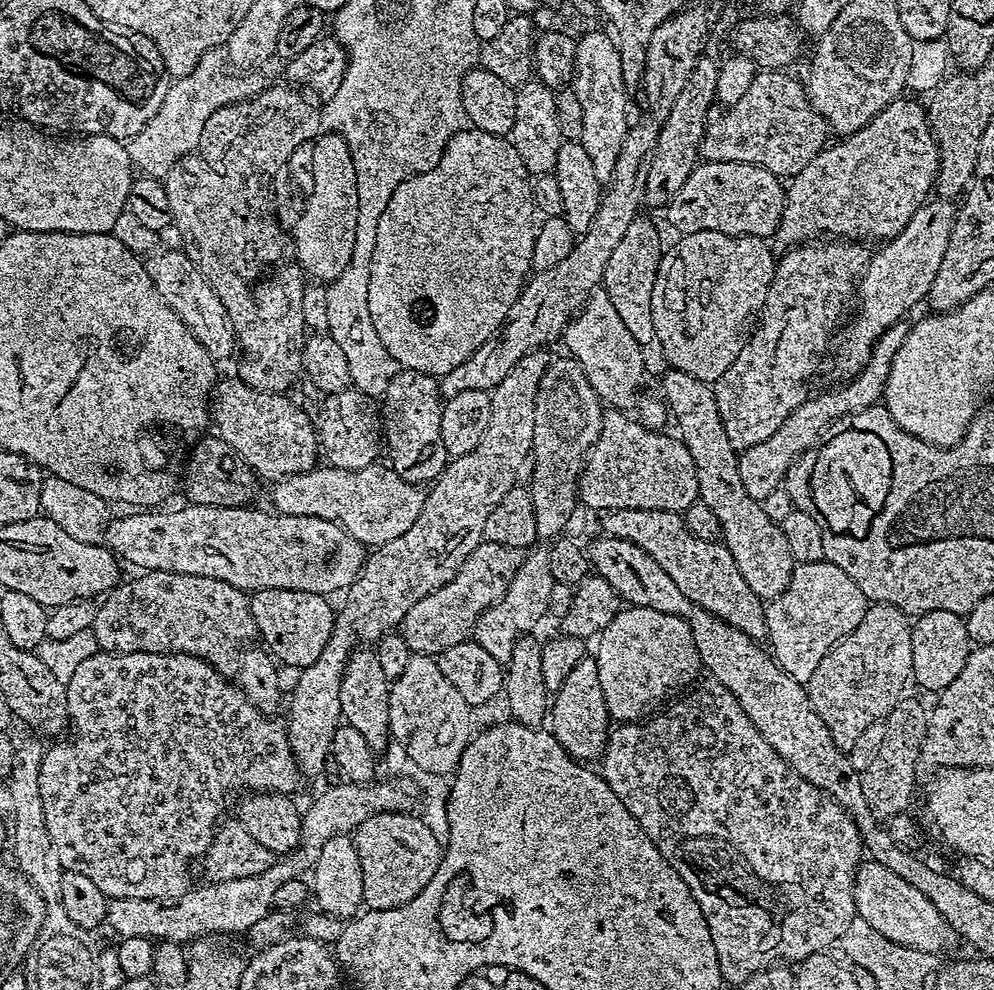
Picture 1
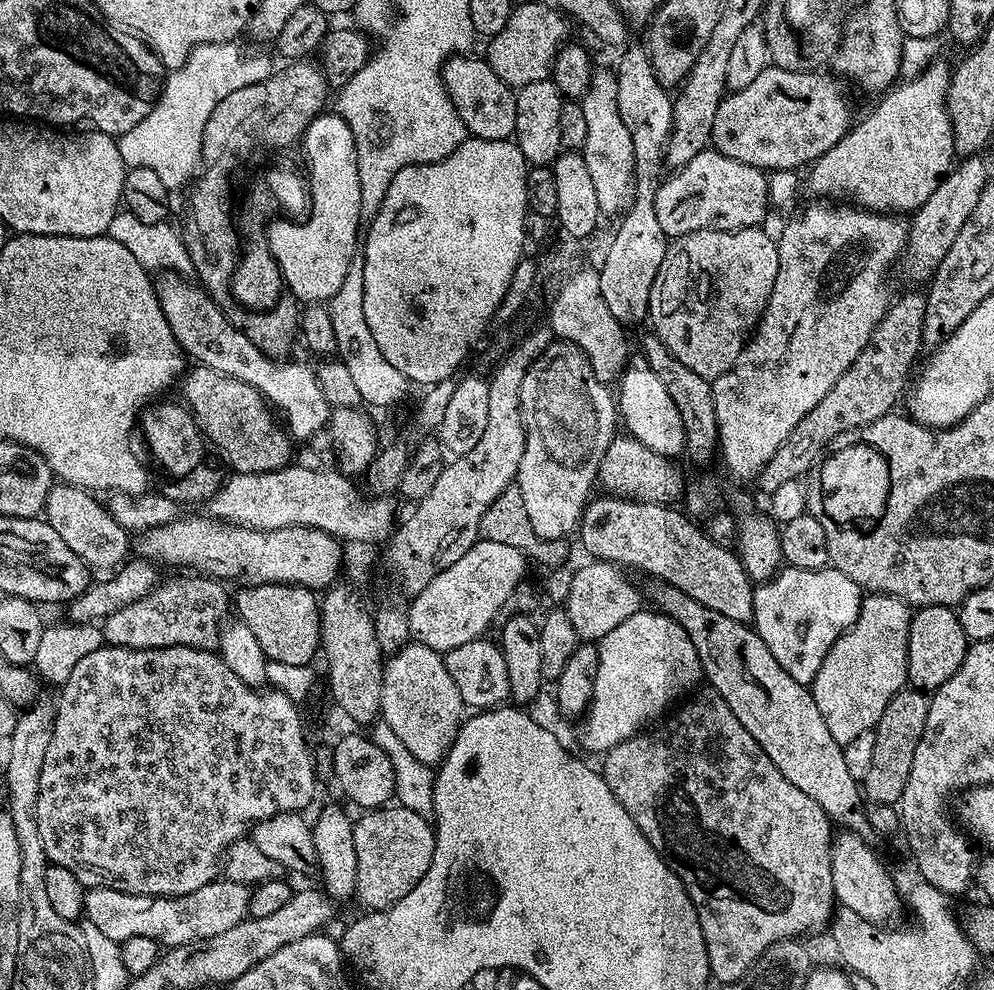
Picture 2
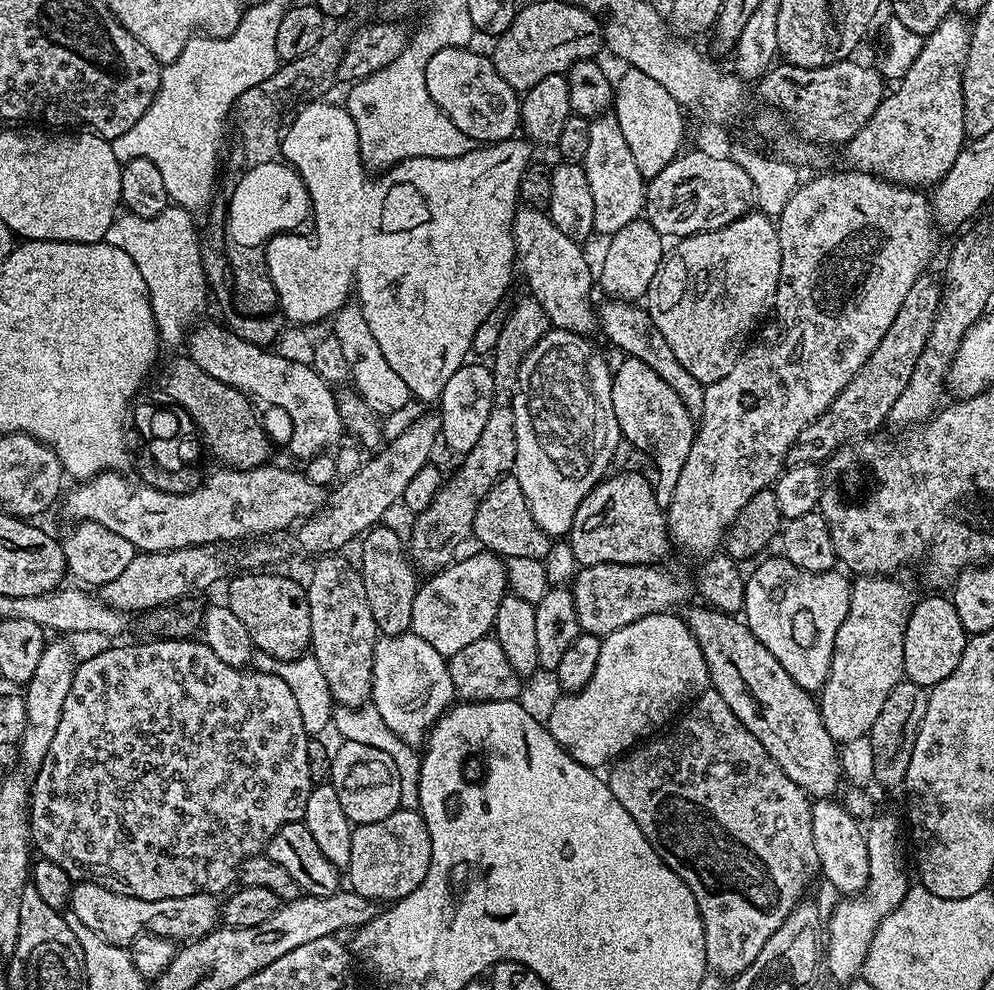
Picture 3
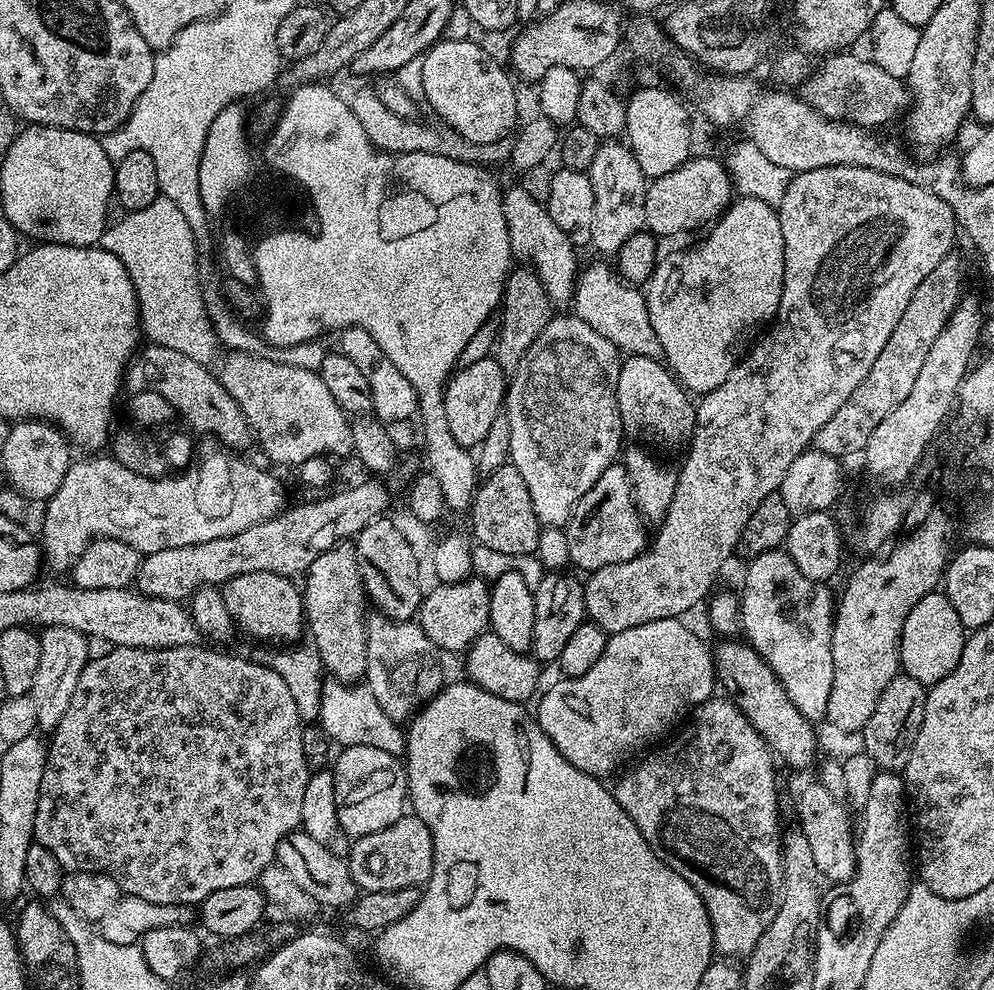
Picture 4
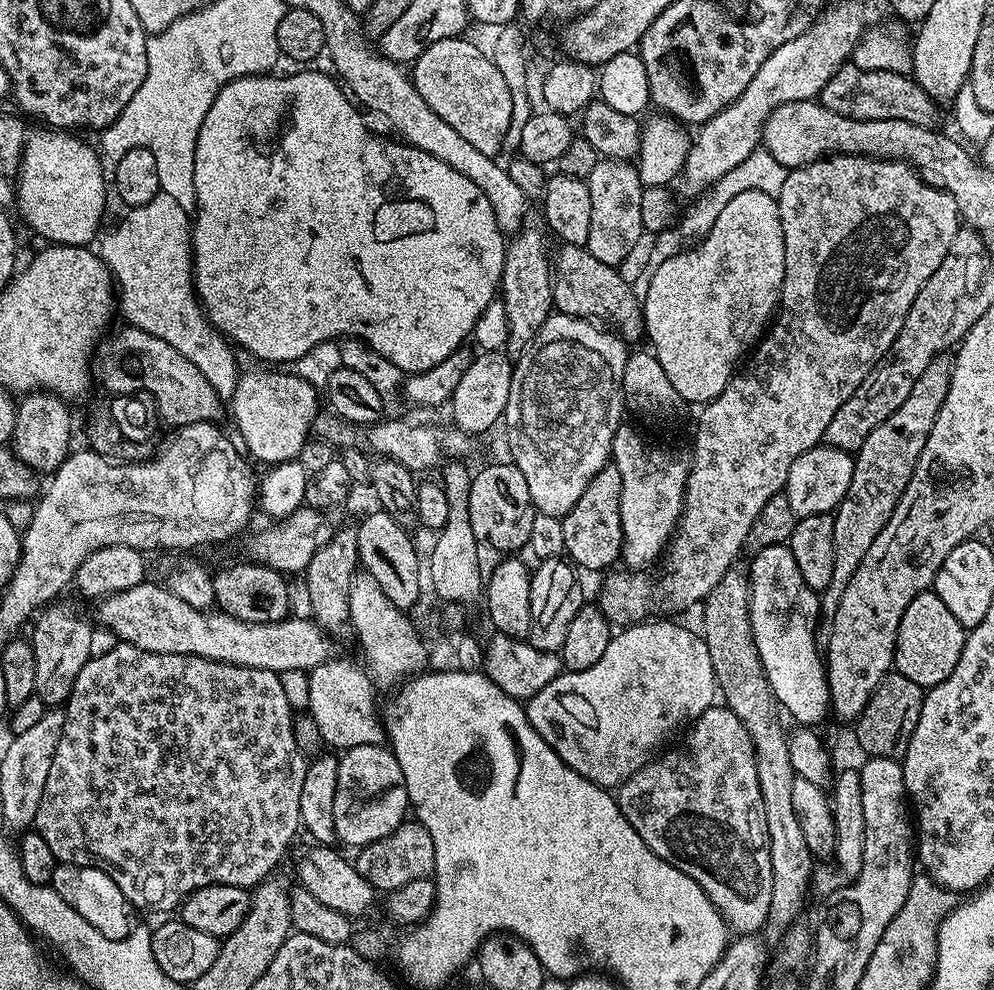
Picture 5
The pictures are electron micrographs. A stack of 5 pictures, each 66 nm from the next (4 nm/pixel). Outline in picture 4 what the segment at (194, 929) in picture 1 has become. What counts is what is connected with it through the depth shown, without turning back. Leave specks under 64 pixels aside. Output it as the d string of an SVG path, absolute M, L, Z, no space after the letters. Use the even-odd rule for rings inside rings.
M68 872L60 887L63 903L74 909L102 938L119 944L135 944L150 930L168 926L188 926L193 923L194 912L186 904L151 904L146 898L129 896L103 872Z

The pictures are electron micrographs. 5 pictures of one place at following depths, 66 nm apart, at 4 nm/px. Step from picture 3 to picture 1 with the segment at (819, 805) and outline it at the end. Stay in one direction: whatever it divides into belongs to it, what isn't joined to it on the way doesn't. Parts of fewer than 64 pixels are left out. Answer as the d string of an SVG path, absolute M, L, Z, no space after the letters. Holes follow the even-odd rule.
M869 859L861 863L854 878L854 906L859 919L870 922L878 934L882 934L890 942L913 948L919 952L937 954L958 944L956 931L938 914L938 906L922 894L922 890L914 890L910 882L898 878L898 874L886 870L878 862Z

